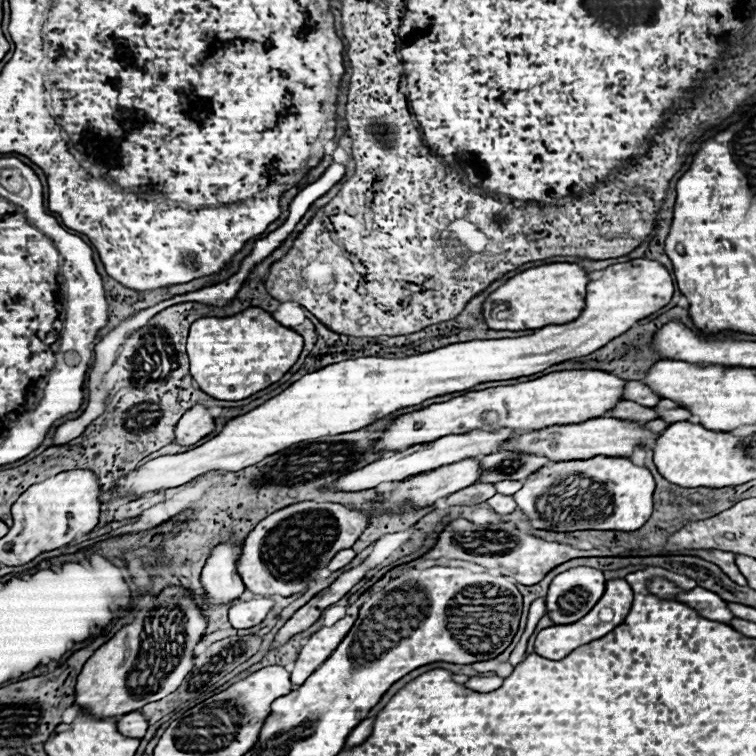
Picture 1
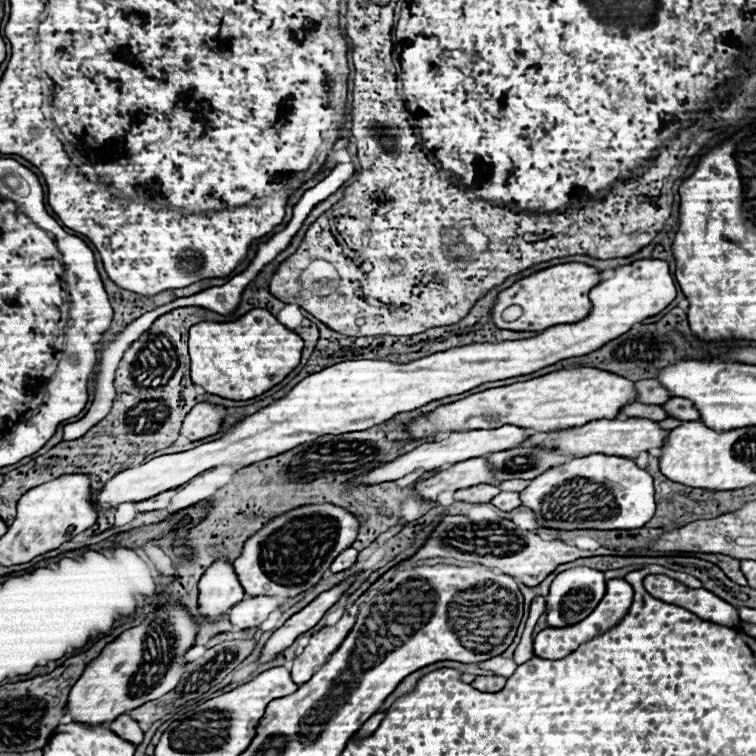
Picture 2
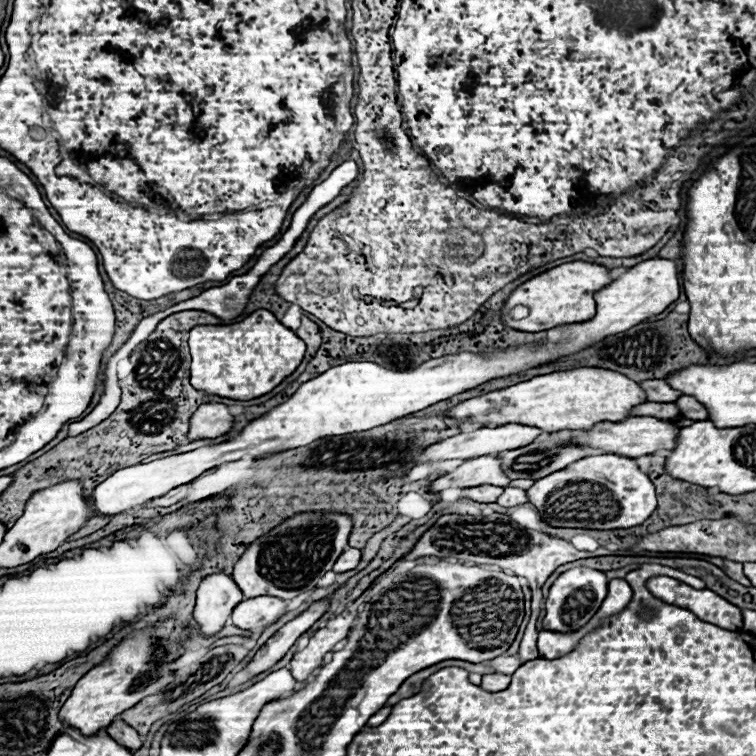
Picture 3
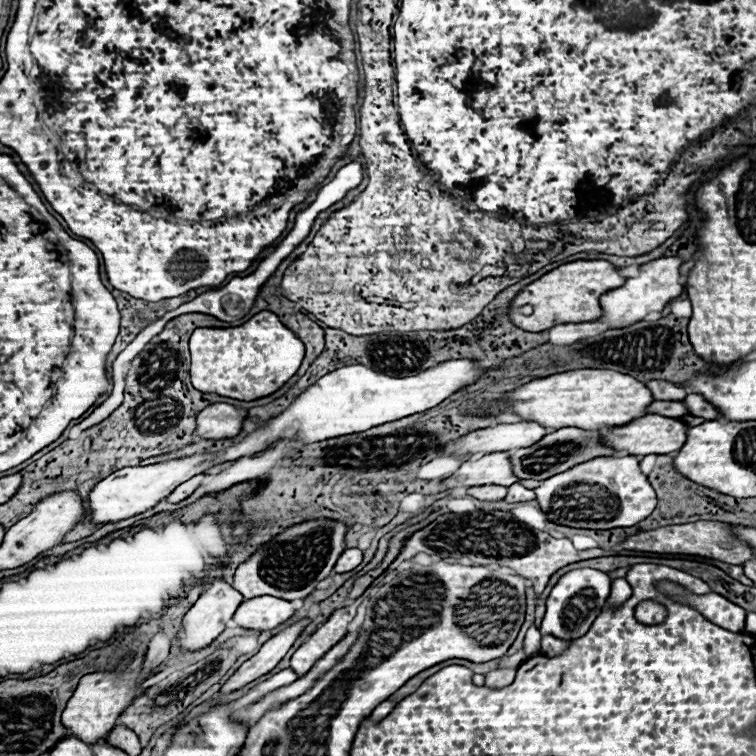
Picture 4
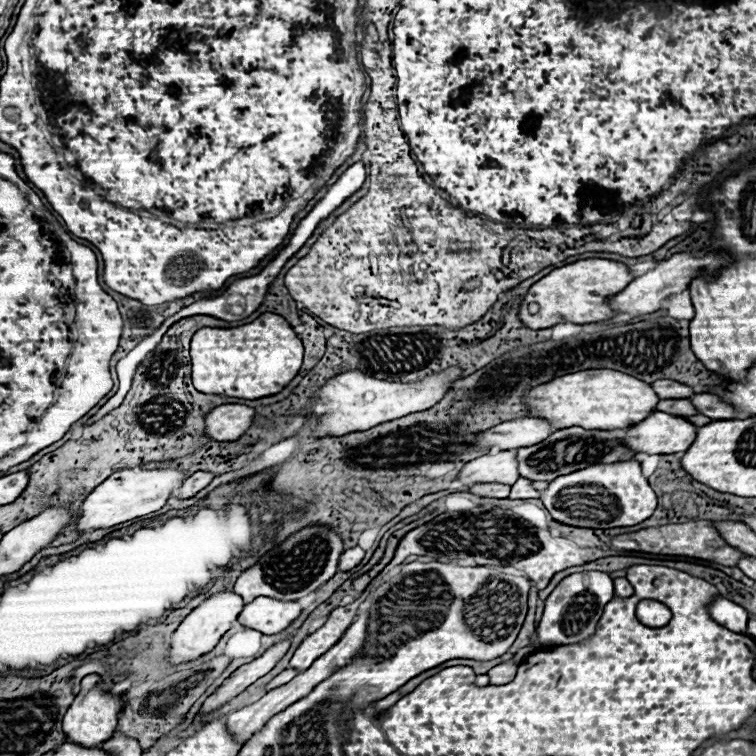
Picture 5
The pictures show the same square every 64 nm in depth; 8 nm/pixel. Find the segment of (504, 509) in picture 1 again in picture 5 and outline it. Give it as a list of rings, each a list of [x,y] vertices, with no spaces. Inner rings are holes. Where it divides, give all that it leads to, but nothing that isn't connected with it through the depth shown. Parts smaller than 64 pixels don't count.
[[[518,478],[518,482],[512,486],[510,500],[528,500],[528,498],[540,498],[540,492],[532,486],[532,480]]]

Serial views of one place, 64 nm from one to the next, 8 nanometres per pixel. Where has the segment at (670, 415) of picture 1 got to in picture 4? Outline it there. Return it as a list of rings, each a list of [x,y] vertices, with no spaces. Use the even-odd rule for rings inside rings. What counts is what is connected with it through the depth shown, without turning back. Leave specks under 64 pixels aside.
[[[688,394],[688,398],[684,398],[684,404],[690,408],[692,416],[702,416],[706,420],[718,420],[720,418],[720,410],[700,394]]]

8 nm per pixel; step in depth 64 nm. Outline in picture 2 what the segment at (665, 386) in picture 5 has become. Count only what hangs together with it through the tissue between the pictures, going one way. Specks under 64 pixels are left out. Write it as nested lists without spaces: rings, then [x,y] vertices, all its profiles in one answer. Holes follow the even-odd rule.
[[[654,378],[652,380],[640,380],[634,386],[638,390],[638,402],[644,402],[644,404],[664,404],[672,398],[672,394]]]

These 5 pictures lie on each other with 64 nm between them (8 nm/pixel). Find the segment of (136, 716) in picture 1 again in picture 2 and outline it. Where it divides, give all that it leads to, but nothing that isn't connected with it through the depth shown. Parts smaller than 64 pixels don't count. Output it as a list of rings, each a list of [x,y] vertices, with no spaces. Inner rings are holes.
[[[124,714],[124,716],[118,716],[114,722],[110,722],[108,728],[110,728],[114,734],[118,734],[120,738],[124,738],[126,742],[128,742],[128,740],[134,742],[134,746],[138,746],[138,744],[142,742],[142,736],[144,736],[144,732],[142,732],[140,726],[136,724],[136,720],[128,718],[126,714]]]

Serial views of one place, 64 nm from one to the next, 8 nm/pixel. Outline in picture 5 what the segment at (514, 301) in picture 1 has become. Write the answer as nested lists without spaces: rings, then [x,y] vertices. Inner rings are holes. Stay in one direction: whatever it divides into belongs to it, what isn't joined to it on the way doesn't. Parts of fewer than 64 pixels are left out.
[[[588,258],[578,260],[574,264],[566,264],[562,268],[556,268],[548,276],[544,276],[540,282],[536,282],[520,306],[520,320],[532,328],[542,330],[550,328],[554,324],[572,322],[572,324],[596,324],[606,322],[616,316],[616,312],[606,304],[606,300],[612,294],[618,294],[632,282],[632,272],[626,264],[606,258]],[[588,270],[588,272],[582,272]],[[530,306],[536,306],[536,312],[530,312]]]

